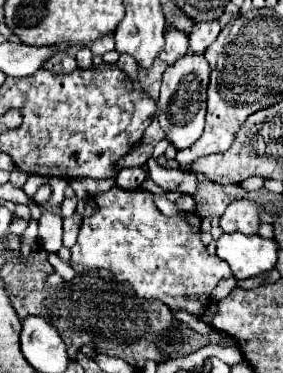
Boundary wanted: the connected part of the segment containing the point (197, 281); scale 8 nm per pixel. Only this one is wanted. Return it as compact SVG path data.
M113 186L107 192L95 194L93 202L101 210L81 222L79 238L71 248L69 264L77 274L105 268L117 282L127 280L137 296L157 298L171 310L185 308L195 318L208 308L209 296L217 282L231 278L229 264L215 254L207 254L199 234L193 232L183 216L163 216L153 204L149 190L127 192Z

